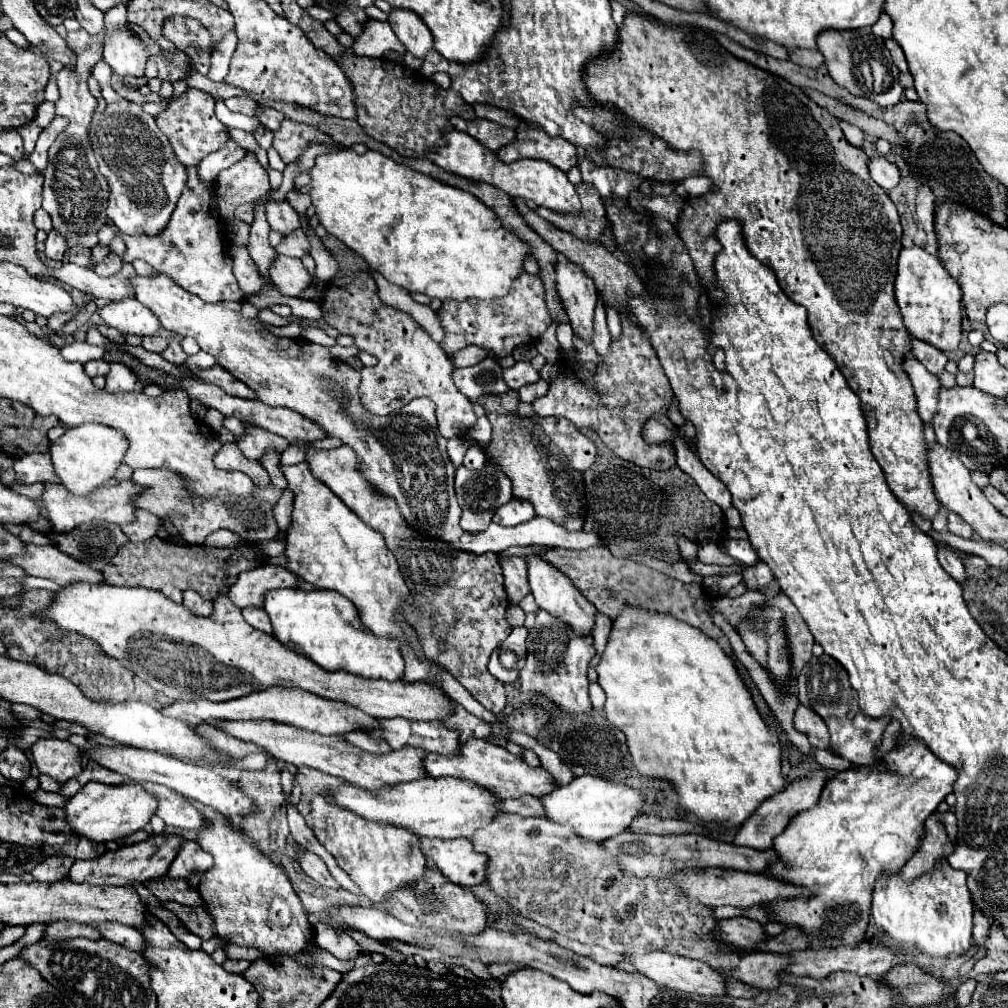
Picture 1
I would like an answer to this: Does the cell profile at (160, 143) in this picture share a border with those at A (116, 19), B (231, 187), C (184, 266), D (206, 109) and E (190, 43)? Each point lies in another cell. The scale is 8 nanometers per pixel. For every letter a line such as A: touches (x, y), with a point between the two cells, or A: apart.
A: touches (108, 65)
B: apart
C: touches (170, 214)
D: touches (169, 141)
E: apart

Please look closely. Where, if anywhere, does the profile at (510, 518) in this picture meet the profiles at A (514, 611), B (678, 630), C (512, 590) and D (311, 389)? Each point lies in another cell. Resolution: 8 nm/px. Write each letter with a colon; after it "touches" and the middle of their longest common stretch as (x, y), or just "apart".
A: apart
B: apart
C: apart
D: touches (512, 525)

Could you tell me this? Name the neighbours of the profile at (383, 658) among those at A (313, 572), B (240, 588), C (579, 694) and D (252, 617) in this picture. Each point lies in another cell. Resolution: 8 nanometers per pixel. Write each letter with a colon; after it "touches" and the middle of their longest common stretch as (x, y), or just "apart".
A: touches (366, 626)
B: touches (275, 589)
C: apart
D: touches (269, 618)

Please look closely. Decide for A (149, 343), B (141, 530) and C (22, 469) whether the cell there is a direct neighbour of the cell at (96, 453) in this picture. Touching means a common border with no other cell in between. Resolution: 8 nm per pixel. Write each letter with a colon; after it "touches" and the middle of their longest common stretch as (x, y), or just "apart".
A: apart
B: apart
C: touches (53, 467)

